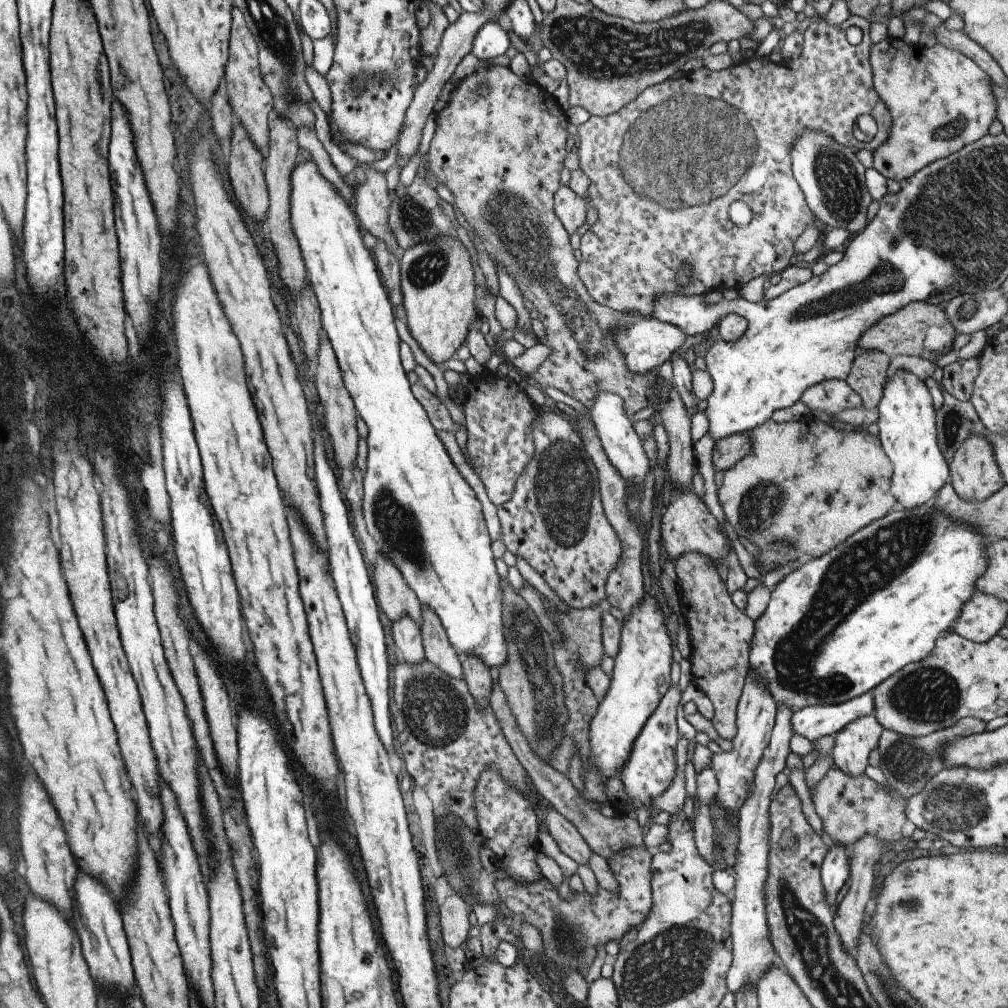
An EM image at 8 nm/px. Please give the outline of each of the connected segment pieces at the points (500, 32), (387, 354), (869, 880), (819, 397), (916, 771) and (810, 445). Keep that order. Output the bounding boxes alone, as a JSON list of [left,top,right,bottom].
[[470,22,511,61],[291,155,509,669],[833,835,887,954],[800,379,862,413],[878,717,986,800],[718,419,897,560]]

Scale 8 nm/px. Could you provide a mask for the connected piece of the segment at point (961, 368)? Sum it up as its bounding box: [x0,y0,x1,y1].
[939,358,979,401]

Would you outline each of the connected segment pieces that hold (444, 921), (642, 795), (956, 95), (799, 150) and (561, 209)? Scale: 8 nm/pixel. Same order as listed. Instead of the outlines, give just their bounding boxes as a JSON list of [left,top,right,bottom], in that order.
[[440,893,471,949],[618,685,680,816],[869,37,997,183],[790,129,871,233],[553,186,588,234]]

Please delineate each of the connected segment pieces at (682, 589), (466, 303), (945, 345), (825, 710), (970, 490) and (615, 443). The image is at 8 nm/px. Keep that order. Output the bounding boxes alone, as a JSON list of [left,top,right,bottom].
[[675,553,755,741],[399,236,479,366],[857,301,955,360],[792,692,873,741],[949,436,1004,501],[590,392,649,496]]

